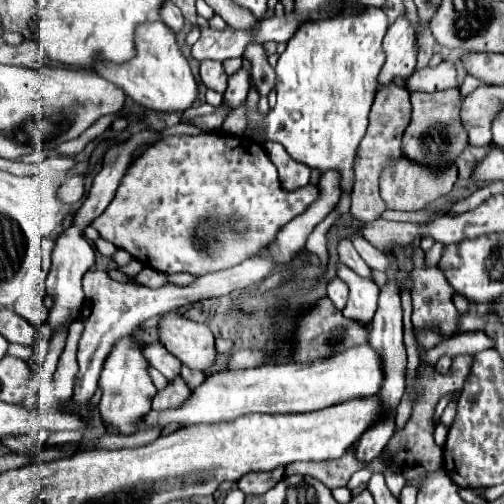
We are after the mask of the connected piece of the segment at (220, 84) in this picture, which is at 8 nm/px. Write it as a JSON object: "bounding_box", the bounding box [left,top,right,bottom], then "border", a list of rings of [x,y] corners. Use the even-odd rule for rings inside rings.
{"bounding_box":[200,59,228,95],"border":[[[210,59],[200,61],[200,79],[202,79],[202,83],[208,89],[224,95],[228,75],[226,75],[226,71],[224,71],[224,67],[222,67],[220,61],[210,61]]]}

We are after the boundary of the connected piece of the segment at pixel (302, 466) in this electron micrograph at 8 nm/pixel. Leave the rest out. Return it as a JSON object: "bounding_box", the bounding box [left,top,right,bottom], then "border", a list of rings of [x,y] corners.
{"bounding_box":[286,447,360,489],"border":[[[352,447],[352,451],[348,451],[348,455],[344,455],[340,459],[332,459],[332,463],[292,463],[286,467],[286,475],[290,475],[290,473],[310,475],[314,479],[320,479],[330,489],[344,487],[350,481],[352,473],[360,469],[360,463],[356,463],[354,451],[356,449]]]}

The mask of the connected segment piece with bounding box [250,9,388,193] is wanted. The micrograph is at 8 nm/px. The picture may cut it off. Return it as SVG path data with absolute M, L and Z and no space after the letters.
M382 9L358 17L328 17L304 23L278 59L276 107L262 123L250 127L250 137L258 143L276 141L284 145L294 161L320 173L338 171L340 191L352 193L354 159L368 127L378 73L384 65L382 39L386 31L388 17Z

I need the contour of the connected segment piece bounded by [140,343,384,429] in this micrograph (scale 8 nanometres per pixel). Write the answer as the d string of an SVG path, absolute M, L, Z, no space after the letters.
M370 343L350 347L328 359L316 359L312 363L288 363L288 365L268 365L268 367L236 369L236 371L214 371L214 373L208 373L206 381L194 389L192 399L188 399L188 403L184 407L180 407L176 411L164 411L164 413L150 411L148 419L144 419L140 429L144 429L146 425L156 425L156 423L166 427L172 421L178 421L184 425L218 423L218 421L238 419L238 417L250 415L250 413L268 413L268 415L304 413L304 411L314 411L314 409L324 409L324 407L330 407L336 403L344 403L348 399L358 399L360 395L376 395L382 387L382 381L384 381L382 357Z

